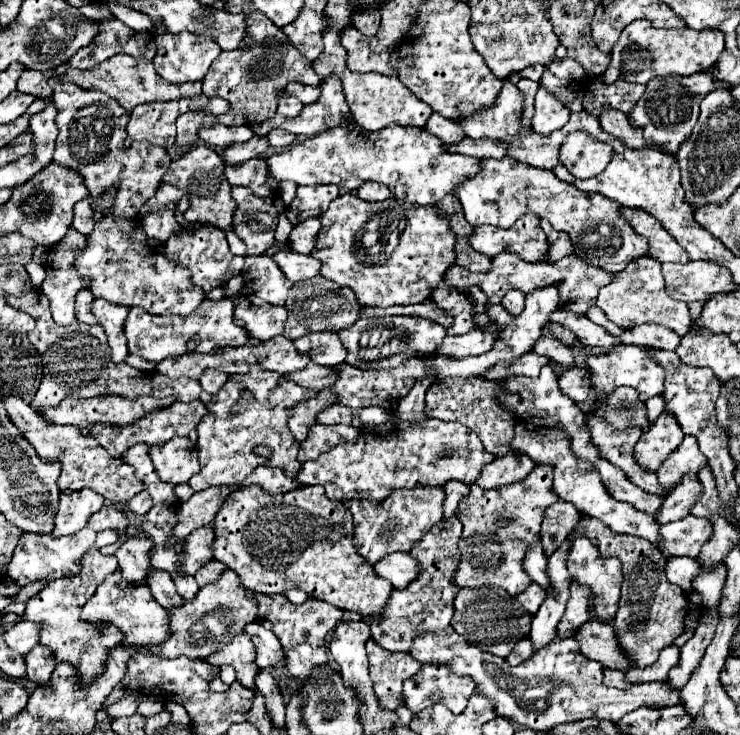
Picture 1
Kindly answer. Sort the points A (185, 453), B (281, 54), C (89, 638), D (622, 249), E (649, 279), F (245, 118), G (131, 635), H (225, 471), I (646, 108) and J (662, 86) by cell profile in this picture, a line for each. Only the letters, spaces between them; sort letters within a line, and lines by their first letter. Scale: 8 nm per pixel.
A
B F
C
D
E
G
H
I J

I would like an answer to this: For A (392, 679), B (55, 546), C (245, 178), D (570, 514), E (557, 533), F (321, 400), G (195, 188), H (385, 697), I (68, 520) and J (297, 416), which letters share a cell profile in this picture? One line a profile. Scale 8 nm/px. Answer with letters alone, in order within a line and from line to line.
A H
B
C
D E
F J
G
I

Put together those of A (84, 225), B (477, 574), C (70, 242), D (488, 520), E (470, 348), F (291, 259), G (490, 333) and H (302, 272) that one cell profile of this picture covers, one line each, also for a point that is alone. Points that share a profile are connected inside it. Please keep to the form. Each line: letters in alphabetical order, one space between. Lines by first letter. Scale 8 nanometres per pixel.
A
B D
C
E G
F H

